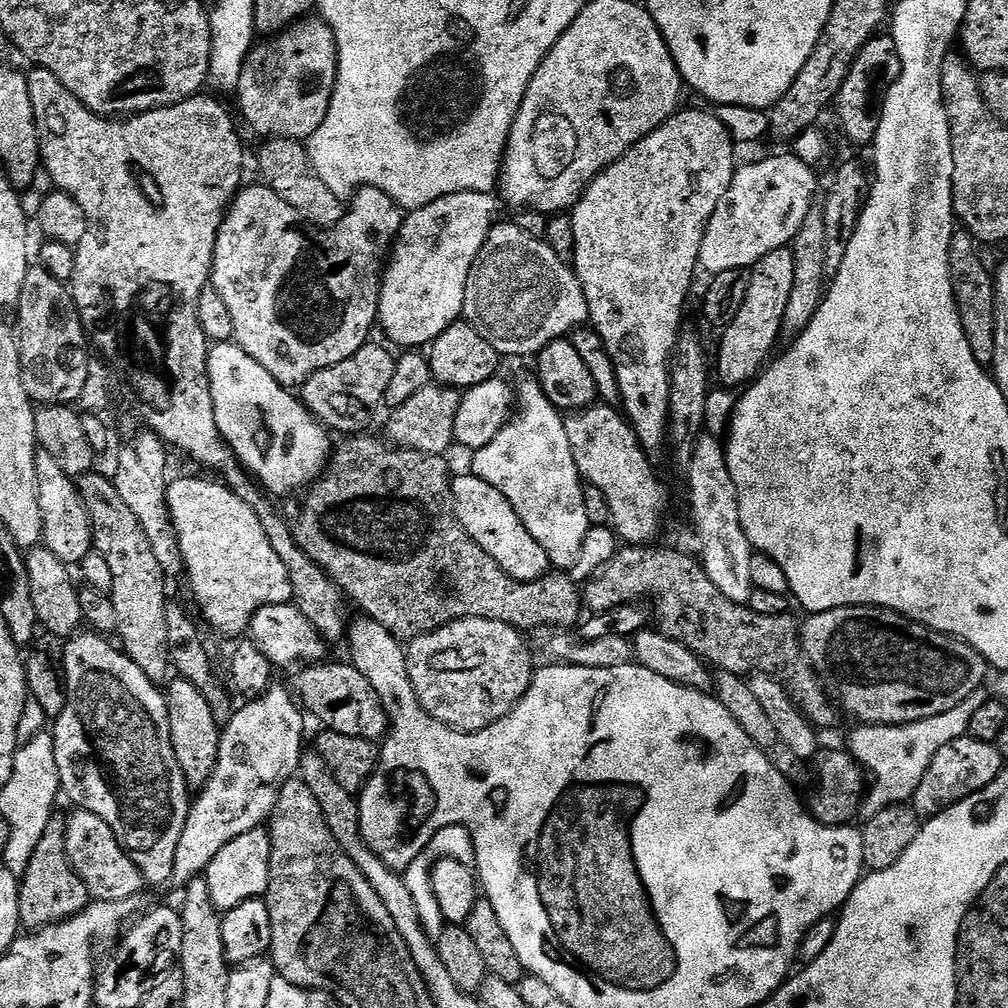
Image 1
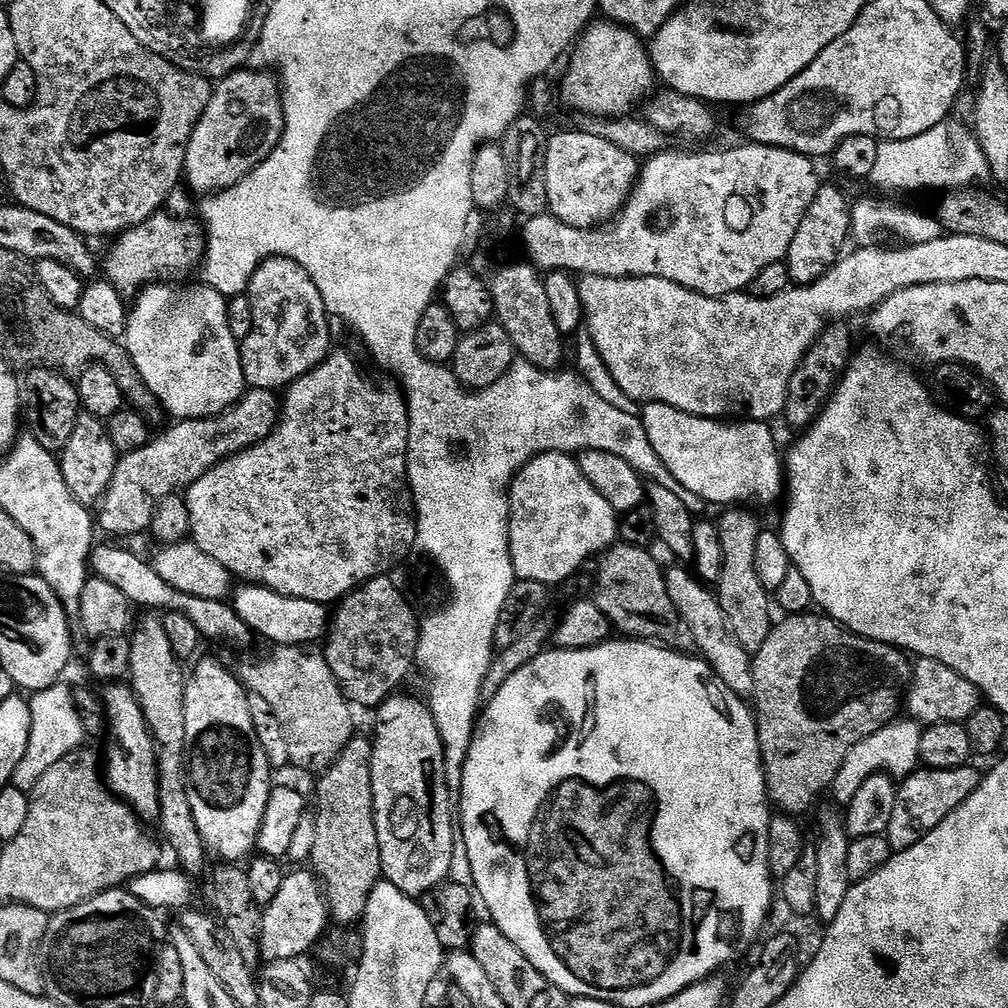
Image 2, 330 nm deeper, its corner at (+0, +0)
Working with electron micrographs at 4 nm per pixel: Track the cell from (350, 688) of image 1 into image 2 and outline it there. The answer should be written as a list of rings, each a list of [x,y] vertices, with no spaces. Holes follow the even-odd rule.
[[[97,543],[90,555],[91,571],[117,590],[126,594],[128,603],[140,610],[155,610],[157,613],[177,612],[190,618],[194,626],[198,626],[198,634],[205,640],[213,640],[216,644],[225,644],[228,648],[244,648],[251,640],[254,633],[248,628],[242,618],[236,616],[231,603],[210,598],[198,598],[194,594],[182,594],[182,590],[174,590],[157,575],[155,567],[148,564],[136,552],[128,548],[111,548],[108,544]]]

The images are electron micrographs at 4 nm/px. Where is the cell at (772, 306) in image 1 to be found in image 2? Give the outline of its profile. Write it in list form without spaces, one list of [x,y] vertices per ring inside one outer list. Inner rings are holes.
[[[821,187],[810,210],[806,210],[806,218],[802,218],[802,226],[798,226],[798,234],[794,234],[794,242],[790,242],[786,263],[793,285],[812,284],[826,275],[849,247],[847,244],[848,240],[850,244],[851,236],[852,204],[850,200],[844,197],[844,192],[840,188]]]

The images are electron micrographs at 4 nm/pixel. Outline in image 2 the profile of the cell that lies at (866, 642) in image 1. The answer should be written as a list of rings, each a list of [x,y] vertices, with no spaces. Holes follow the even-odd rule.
[[[805,614],[802,616],[783,617],[784,621],[773,623],[770,630],[770,638],[762,642],[762,650],[758,650],[752,656],[752,673],[754,674],[754,690],[752,696],[754,703],[754,715],[756,717],[756,733],[760,739],[760,755],[764,757],[764,777],[768,780],[768,798],[773,805],[776,804],[781,813],[787,814],[793,818],[803,817],[803,812],[808,812],[812,808],[812,803],[820,796],[820,791],[831,789],[834,778],[838,770],[842,770],[842,762],[858,742],[870,738],[870,734],[878,734],[893,720],[901,715],[902,705],[906,700],[908,685],[912,683],[913,661],[901,649],[893,644],[883,644],[877,640],[871,640],[865,636],[856,636],[848,631],[843,624],[836,623],[831,616],[823,614]]]

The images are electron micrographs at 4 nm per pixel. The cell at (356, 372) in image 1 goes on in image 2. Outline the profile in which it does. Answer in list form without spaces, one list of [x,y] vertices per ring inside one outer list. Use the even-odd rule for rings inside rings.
[[[248,388],[244,395],[240,397],[240,400],[236,404],[232,404],[224,412],[219,412],[217,416],[207,416],[201,420],[181,420],[173,423],[173,428],[168,428],[160,437],[149,439],[146,446],[142,446],[142,450],[134,450],[133,452],[126,452],[121,455],[118,466],[114,470],[114,478],[110,482],[110,486],[106,490],[104,499],[100,501],[98,505],[98,528],[104,532],[109,532],[112,536],[136,536],[139,532],[147,533],[151,526],[153,512],[156,509],[156,505],[160,503],[160,500],[166,498],[172,493],[179,493],[181,490],[187,489],[189,484],[198,482],[198,478],[202,478],[206,473],[215,465],[221,464],[229,456],[238,454],[242,450],[246,450],[250,446],[254,446],[258,442],[262,442],[270,433],[276,428],[276,422],[278,419],[278,396],[276,392],[270,390],[262,390],[261,388]]]

